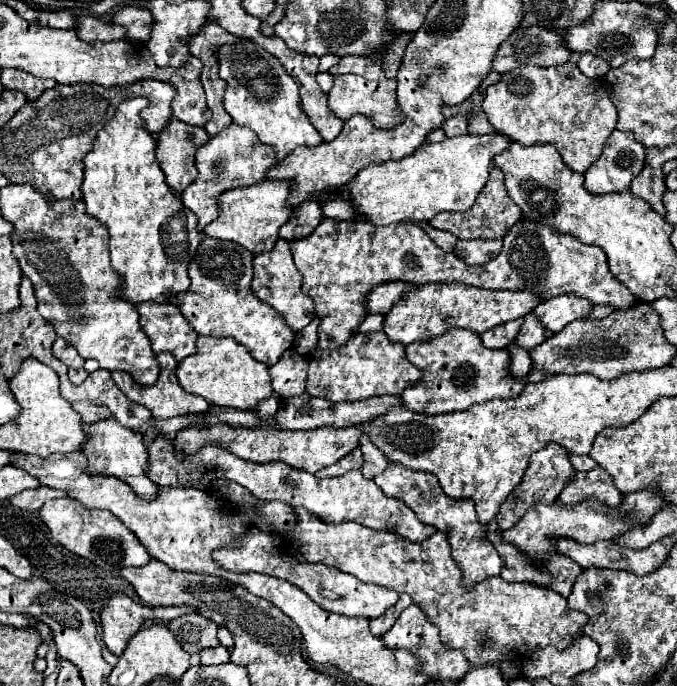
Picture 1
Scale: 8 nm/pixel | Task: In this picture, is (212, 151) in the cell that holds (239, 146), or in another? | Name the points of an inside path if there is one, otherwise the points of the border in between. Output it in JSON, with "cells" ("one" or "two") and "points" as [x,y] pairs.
{"cells":"one","points":[[225,146]]}

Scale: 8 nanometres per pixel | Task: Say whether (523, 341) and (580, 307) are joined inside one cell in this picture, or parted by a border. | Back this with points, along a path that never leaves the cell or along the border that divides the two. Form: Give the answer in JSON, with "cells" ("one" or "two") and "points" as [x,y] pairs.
{"cells":"two","points":[[532,313],[532,315],[535,315],[541,321],[541,324],[543,324],[543,326],[546,328],[547,334],[549,334]]}

